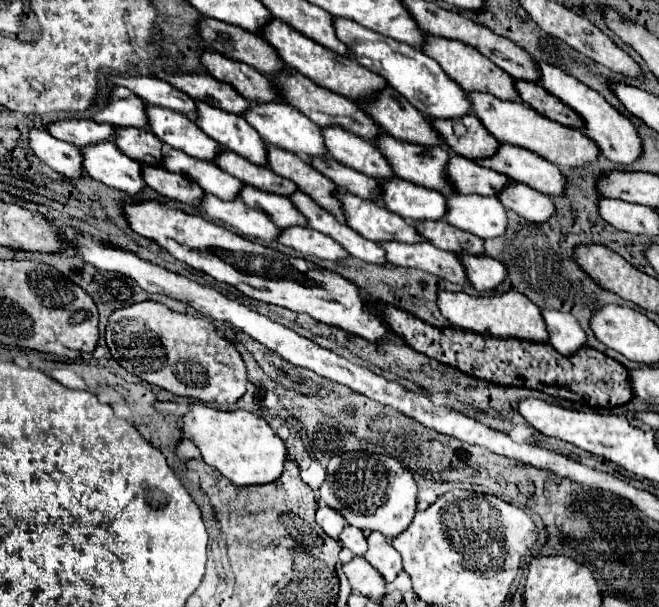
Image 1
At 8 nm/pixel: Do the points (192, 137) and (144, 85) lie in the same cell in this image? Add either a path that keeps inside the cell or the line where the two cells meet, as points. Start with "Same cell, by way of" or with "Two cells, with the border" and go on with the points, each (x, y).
Two cells, with the border (146, 103), (153, 104), (154, 106), (159, 106), (162, 108), (169, 108), (170, 110), (181, 112), (183, 115), (188, 115), (189, 117), (193, 118)

